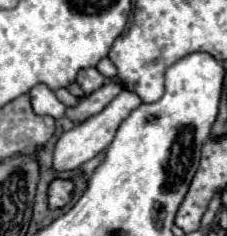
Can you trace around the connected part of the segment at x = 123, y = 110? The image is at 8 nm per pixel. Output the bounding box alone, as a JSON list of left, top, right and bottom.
[52,90,142,172]

